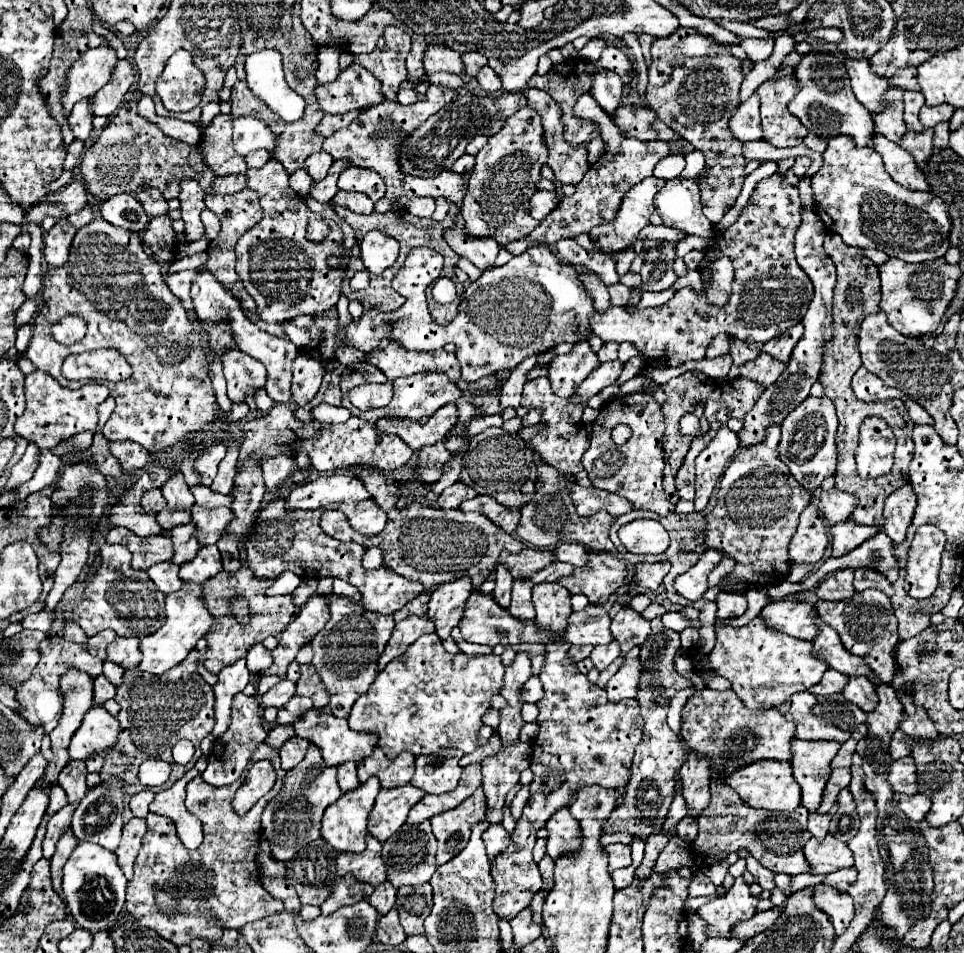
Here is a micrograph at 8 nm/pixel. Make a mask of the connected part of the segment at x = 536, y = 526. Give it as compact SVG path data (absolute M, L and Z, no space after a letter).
M536 458L536 466L538 466L536 494L534 494L534 500L528 502L520 510L520 524L514 530L516 538L532 544L534 548L552 548L558 542L576 542L592 552L610 552L614 548L614 544L608 536L608 530L614 522L614 516L610 516L608 512L602 510L590 518L580 518L574 510L568 490L566 490L566 484L574 482L574 476L562 476L552 466L544 464L540 458Z

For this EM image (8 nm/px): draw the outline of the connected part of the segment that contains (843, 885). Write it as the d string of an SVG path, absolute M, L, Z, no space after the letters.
M848 868L848 870L836 870L836 872L828 874L826 880L824 880L824 884L832 886L832 888L838 890L838 892L846 892L848 886L850 886L852 882L856 882L856 870L854 870L854 868Z

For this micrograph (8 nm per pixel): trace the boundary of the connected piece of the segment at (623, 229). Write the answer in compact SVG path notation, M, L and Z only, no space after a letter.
M650 176L650 178L644 178L640 184L632 186L628 190L628 194L622 198L622 204L620 204L620 210L616 212L616 218L608 224L600 224L600 226L594 226L590 230L590 240L594 244L596 250L602 250L602 252L620 252L620 250L626 250L632 246L632 242L638 238L640 230L648 224L652 212L654 212L654 194L664 186L664 180L656 178L656 176Z

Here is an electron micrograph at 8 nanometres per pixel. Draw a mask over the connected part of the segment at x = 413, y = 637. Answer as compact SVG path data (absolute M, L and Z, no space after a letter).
M408 616L404 620L400 620L396 626L394 626L394 632L392 632L392 638L388 640L386 644L386 650L382 652L380 660L378 660L378 672L384 670L384 666L394 660L396 656L404 654L406 648L416 642L422 634L430 634L434 632L434 622L428 620L426 616Z

